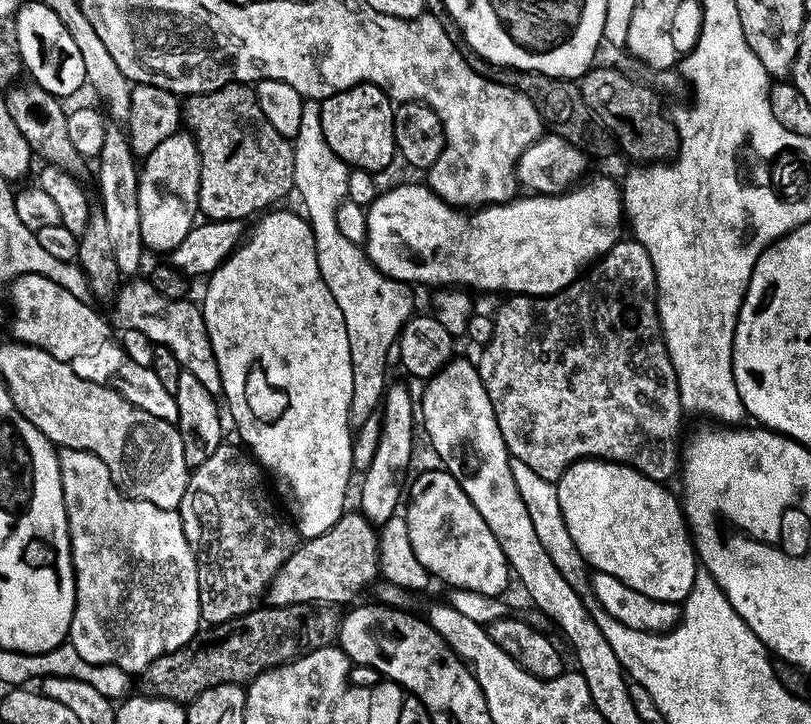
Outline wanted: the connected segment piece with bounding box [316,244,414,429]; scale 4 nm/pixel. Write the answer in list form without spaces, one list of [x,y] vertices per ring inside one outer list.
[[[320,244],[318,254],[318,270],[330,290],[334,294],[334,302],[338,302],[338,310],[342,310],[342,318],[346,322],[346,334],[350,338],[350,366],[354,370],[354,394],[350,398],[350,422],[353,429],[360,428],[366,418],[377,415],[381,407],[386,389],[384,371],[388,368],[388,351],[397,347],[400,331],[404,323],[414,314],[412,308],[413,289],[403,280],[392,280],[384,276],[367,260],[365,264],[336,264],[336,244]]]

